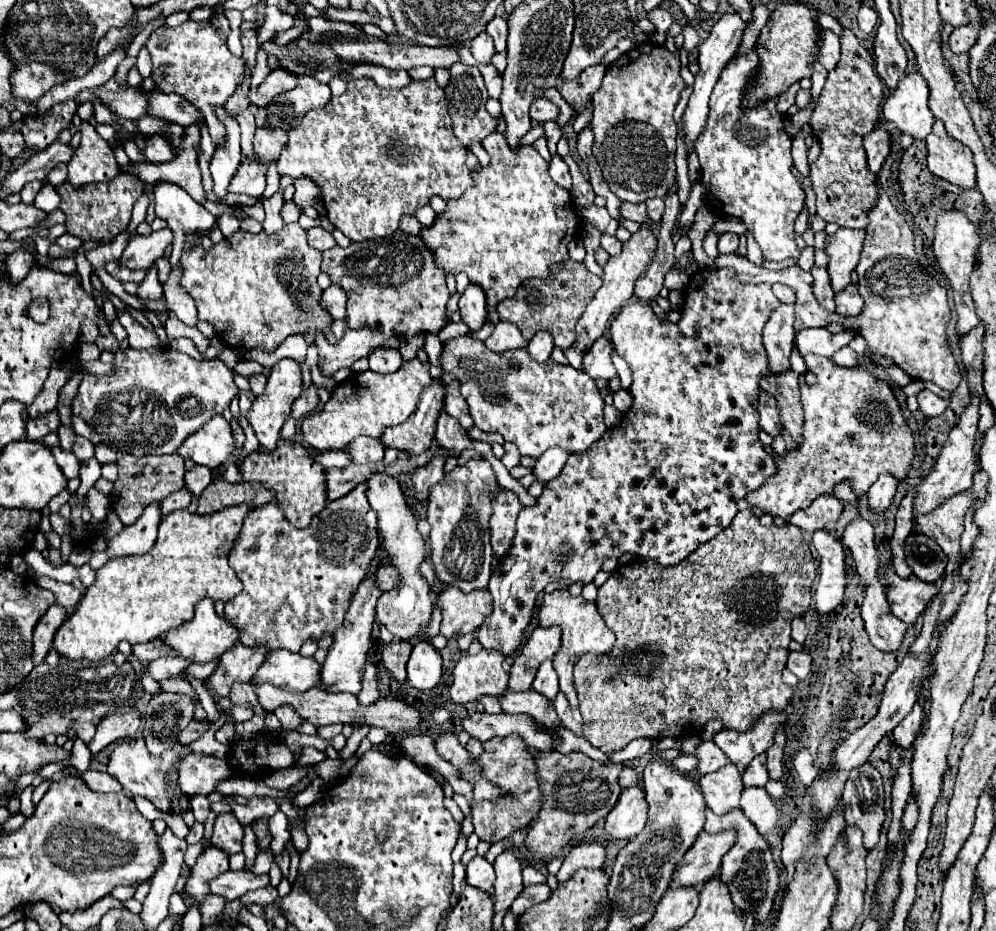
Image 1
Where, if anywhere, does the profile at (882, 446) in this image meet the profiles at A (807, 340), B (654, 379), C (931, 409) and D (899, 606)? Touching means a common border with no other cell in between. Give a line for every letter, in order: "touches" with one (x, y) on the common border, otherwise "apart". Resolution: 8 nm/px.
A: touches (816, 355)
B: touches (766, 478)
C: apart
D: apart

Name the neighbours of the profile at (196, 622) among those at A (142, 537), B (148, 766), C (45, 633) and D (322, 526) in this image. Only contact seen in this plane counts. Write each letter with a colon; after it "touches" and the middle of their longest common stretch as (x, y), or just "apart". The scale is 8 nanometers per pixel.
A: apart
B: apart
C: apart
D: touches (236, 625)

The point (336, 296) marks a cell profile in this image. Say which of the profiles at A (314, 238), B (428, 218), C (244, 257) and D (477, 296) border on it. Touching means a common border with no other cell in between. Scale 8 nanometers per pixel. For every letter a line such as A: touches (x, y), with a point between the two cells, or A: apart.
A: apart
B: apart
C: touches (322, 308)
D: apart

